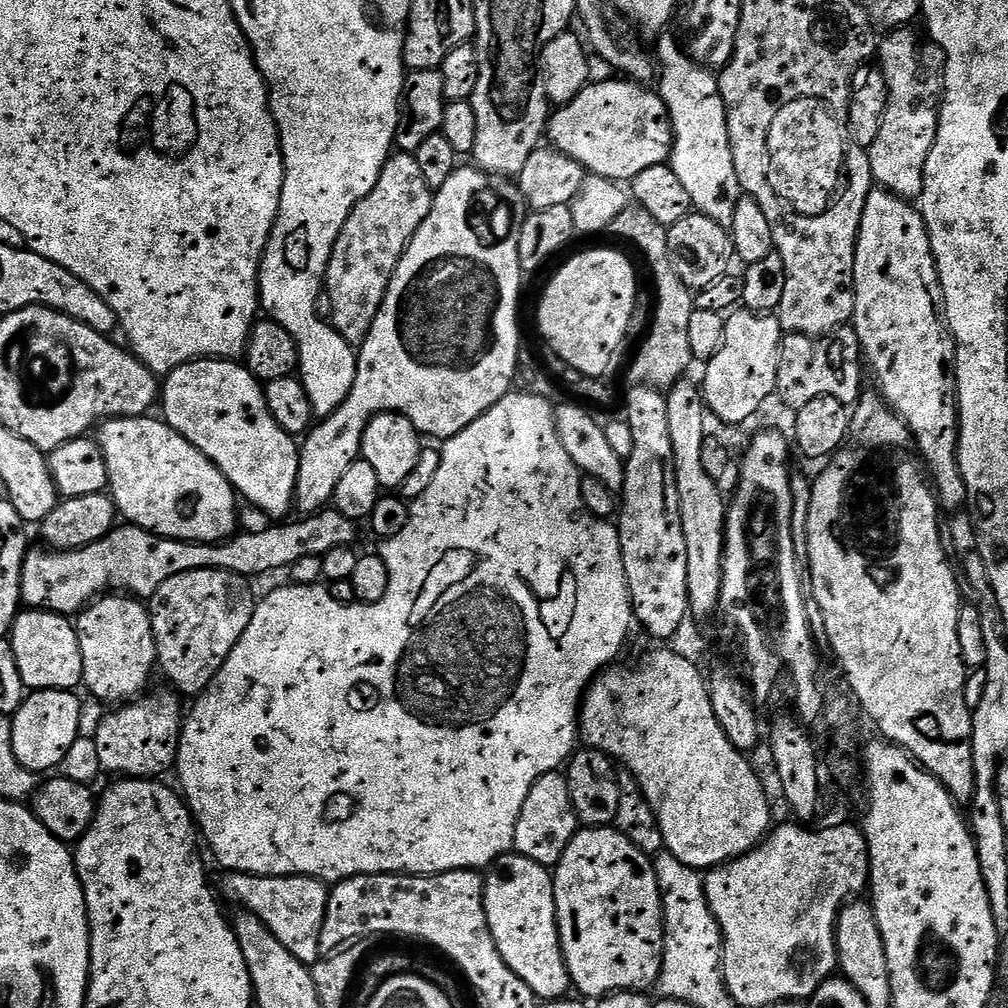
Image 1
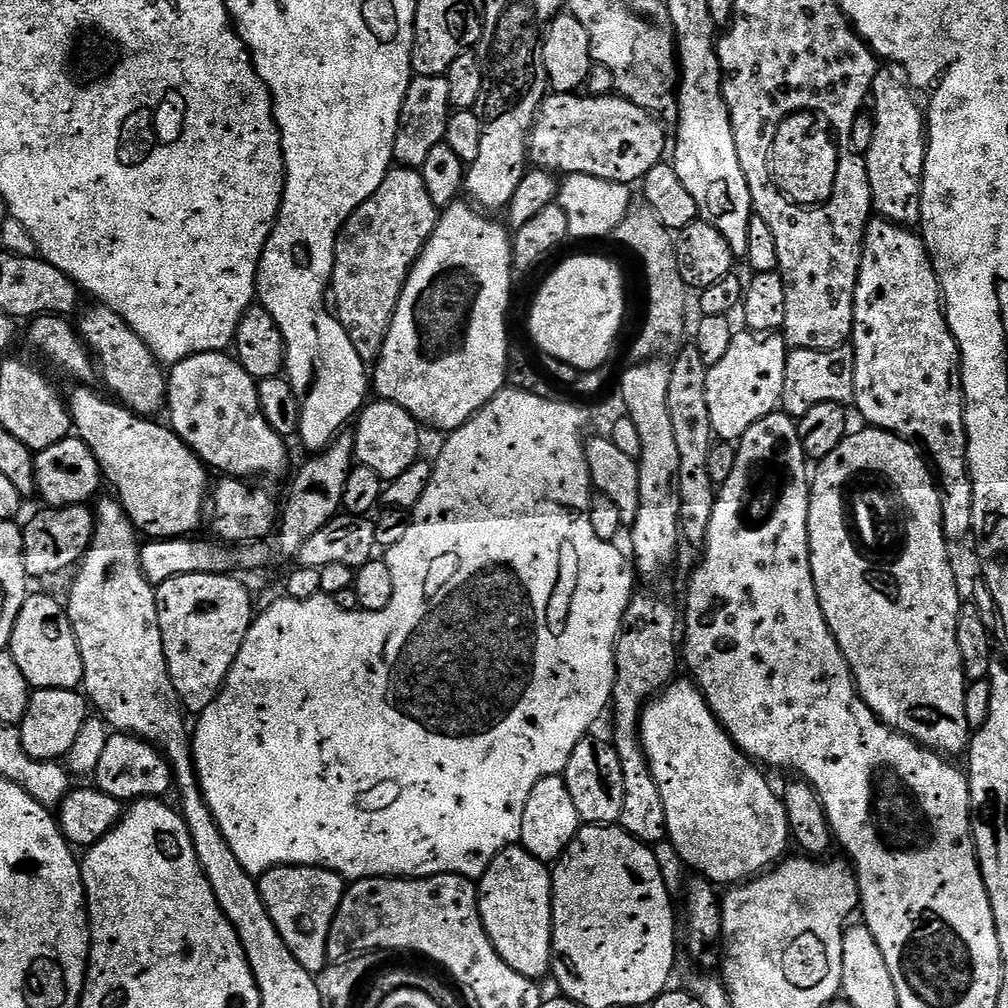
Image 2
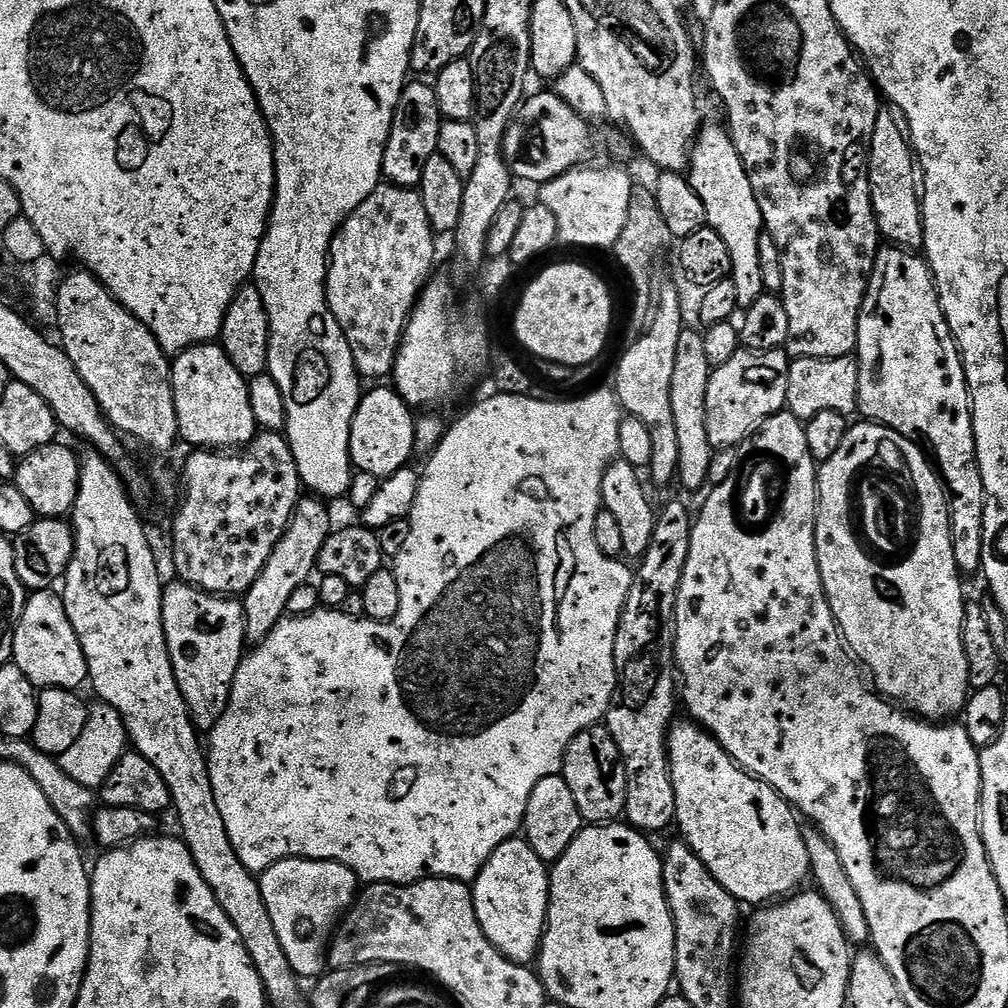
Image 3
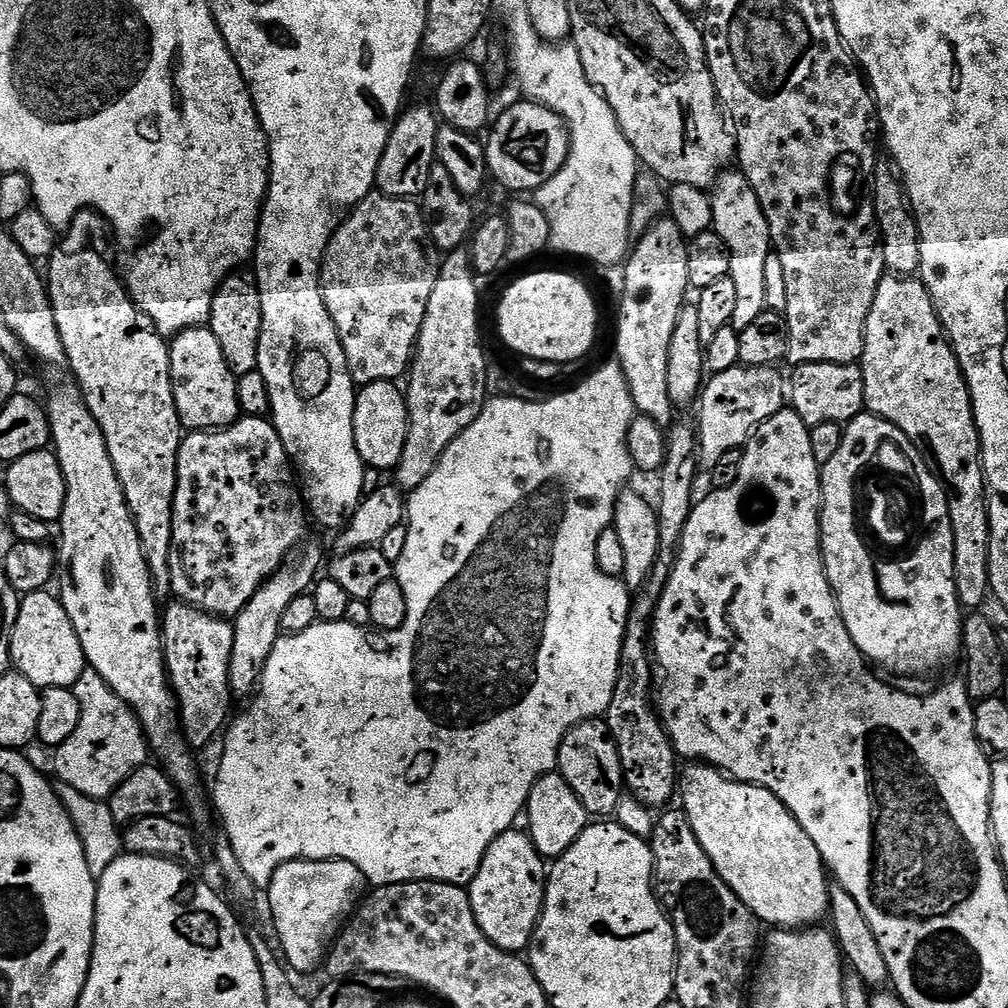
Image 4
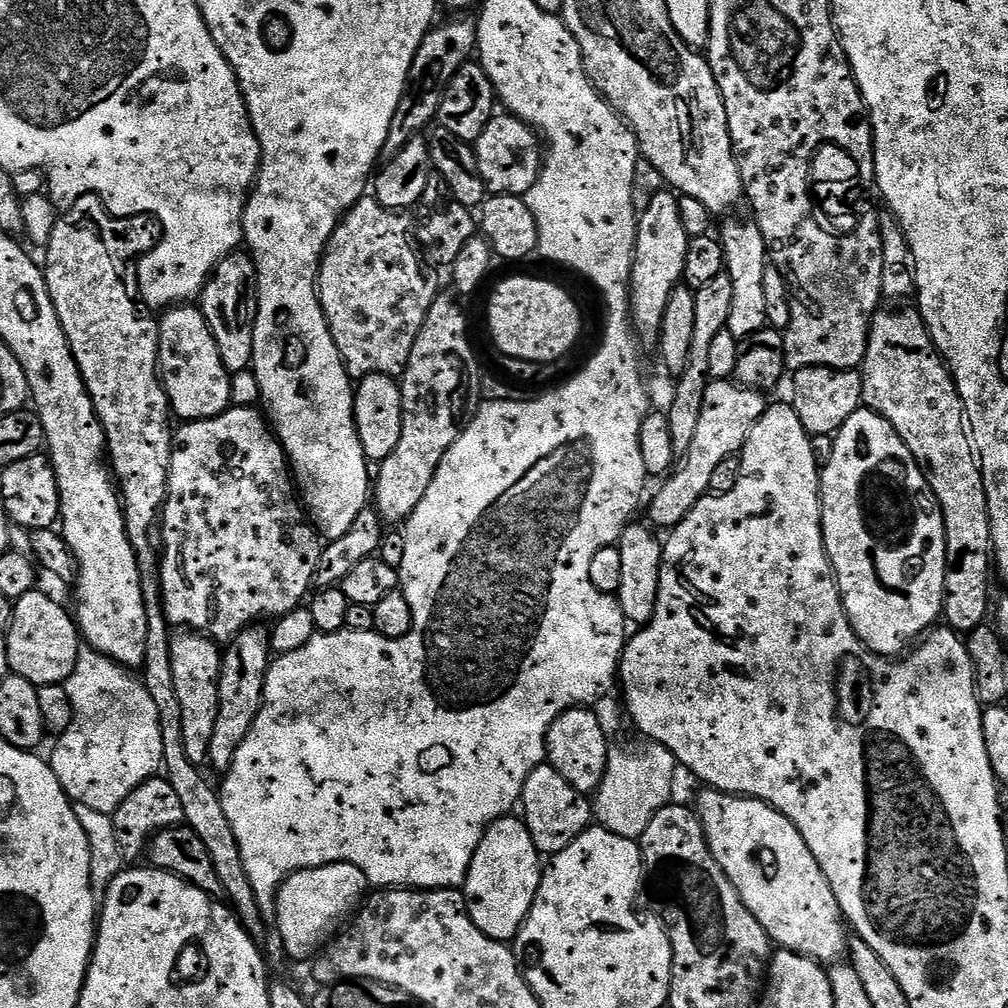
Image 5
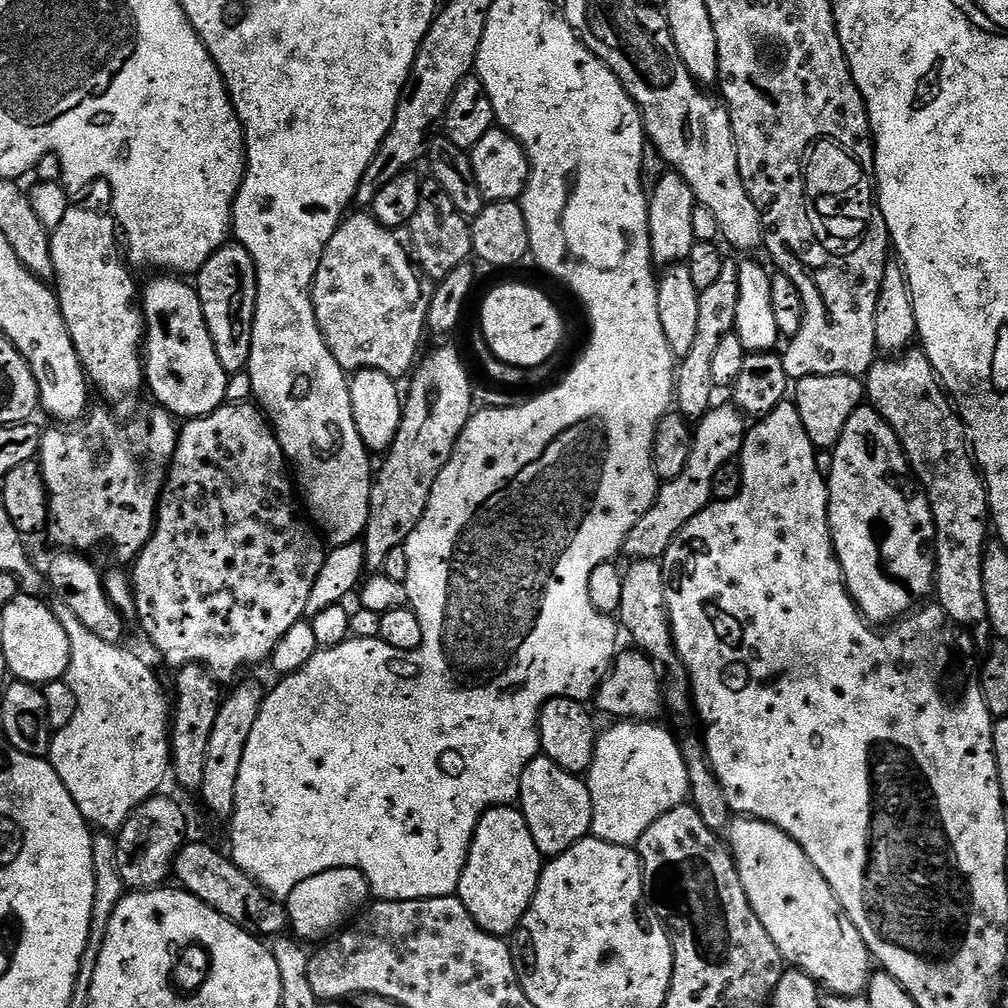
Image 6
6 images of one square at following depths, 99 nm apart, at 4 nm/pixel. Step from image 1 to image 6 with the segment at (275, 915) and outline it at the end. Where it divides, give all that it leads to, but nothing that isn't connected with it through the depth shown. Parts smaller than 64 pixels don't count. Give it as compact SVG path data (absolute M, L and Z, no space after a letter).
M353 868L326 870L322 874L314 874L314 878L306 878L306 882L298 882L298 886L294 886L294 890L286 901L288 922L291 931L301 941L324 942L333 934L339 933L369 903L369 900L370 889L361 872Z

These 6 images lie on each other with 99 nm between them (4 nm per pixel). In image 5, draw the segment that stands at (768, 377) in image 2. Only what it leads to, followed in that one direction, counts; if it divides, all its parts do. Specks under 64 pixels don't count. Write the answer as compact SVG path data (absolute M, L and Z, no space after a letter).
M712 380L706 390L706 402L702 404L702 419L698 422L698 431L694 442L688 447L684 466L673 471L663 481L660 493L652 500L648 508L647 519L657 529L671 530L680 525L694 510L694 506L710 492L710 477L714 469L726 458L737 455L743 449L750 430L762 418L766 407L765 393L755 388L746 388L732 380Z

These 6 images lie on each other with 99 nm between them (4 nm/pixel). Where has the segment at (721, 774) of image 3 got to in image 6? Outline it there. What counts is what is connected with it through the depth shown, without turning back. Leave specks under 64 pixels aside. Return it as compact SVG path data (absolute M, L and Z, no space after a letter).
M755 818L733 819L726 829L726 844L742 878L746 898L750 898L754 914L758 914L758 922L766 926L766 934L774 938L774 946L778 946L785 961L793 969L805 972L831 995L861 995L867 989L868 979L874 971L872 954L868 951L862 934L858 934L854 922L850 922L840 907L830 882L826 882L826 878L822 878L820 871L809 862L802 846L798 846L798 842L794 842L794 838L790 838L781 828Z

